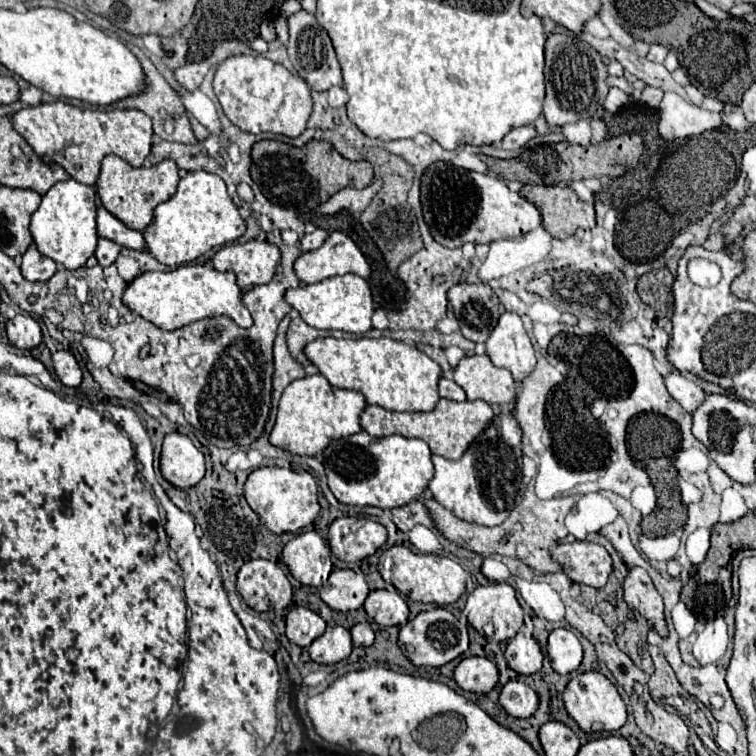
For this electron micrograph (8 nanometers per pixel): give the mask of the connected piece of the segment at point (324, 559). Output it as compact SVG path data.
M303 532L283 548L283 562L291 576L305 586L323 586L332 572L331 550L317 532Z

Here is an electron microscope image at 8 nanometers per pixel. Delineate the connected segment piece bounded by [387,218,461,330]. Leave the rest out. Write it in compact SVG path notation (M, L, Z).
M419 218L421 224L421 236L425 246L411 256L409 260L405 260L399 266L399 278L407 284L407 292L409 292L409 300L407 300L407 308L405 312L389 312L389 322L391 328L401 328L401 330L431 330L439 318L445 316L447 312L447 290L461 282L461 256L459 252L453 252L451 248L445 248L441 244L437 244L429 232L429 228L425 226L423 218Z

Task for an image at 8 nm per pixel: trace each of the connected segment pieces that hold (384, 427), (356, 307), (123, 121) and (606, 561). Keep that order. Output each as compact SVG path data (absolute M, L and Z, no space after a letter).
M441 398L435 410L431 412L387 412L381 406L367 406L365 412L361 414L361 426L367 434L375 438L399 434L405 438L421 438L429 444L431 454L439 454L443 458L457 460L465 454L465 448L485 430L489 424L493 424L495 412L489 404L483 400L465 400L465 402L453 402Z
M355 274L345 276L333 276L317 284L301 284L299 288L287 290L285 300L301 314L301 318L319 330L343 330L351 334L365 334L371 330L371 316L375 312L373 308L373 296L369 284Z
M65 102L39 104L19 110L13 116L15 130L33 146L35 154L47 162L59 162L71 178L81 184L93 186L99 178L101 160L107 154L115 154L139 168L151 152L153 128L149 116L139 110L83 110Z
M579 540L571 544L557 544L551 550L551 556L577 584L603 588L613 572L613 560L601 544Z

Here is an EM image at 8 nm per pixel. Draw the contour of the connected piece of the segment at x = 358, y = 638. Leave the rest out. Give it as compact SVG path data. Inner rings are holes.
M355 624L351 628L353 646L371 646L375 642L375 632L369 624Z

